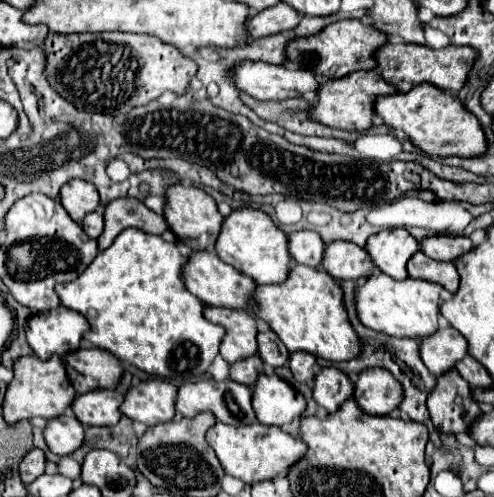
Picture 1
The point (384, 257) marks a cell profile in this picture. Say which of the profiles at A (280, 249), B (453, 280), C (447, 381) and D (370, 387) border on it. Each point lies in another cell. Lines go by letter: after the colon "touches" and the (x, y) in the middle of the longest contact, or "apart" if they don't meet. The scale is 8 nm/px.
A: apart
B: touches (407, 262)
C: apart
D: apart

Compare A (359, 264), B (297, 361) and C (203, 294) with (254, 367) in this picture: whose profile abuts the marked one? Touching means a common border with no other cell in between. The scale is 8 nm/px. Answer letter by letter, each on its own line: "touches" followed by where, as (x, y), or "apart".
A: apart
B: apart
C: apart

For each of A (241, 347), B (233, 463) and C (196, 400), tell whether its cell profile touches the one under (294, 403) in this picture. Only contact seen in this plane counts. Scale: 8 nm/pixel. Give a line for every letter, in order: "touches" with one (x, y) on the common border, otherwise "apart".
A: apart
B: touches (269, 425)
C: touches (251, 404)

